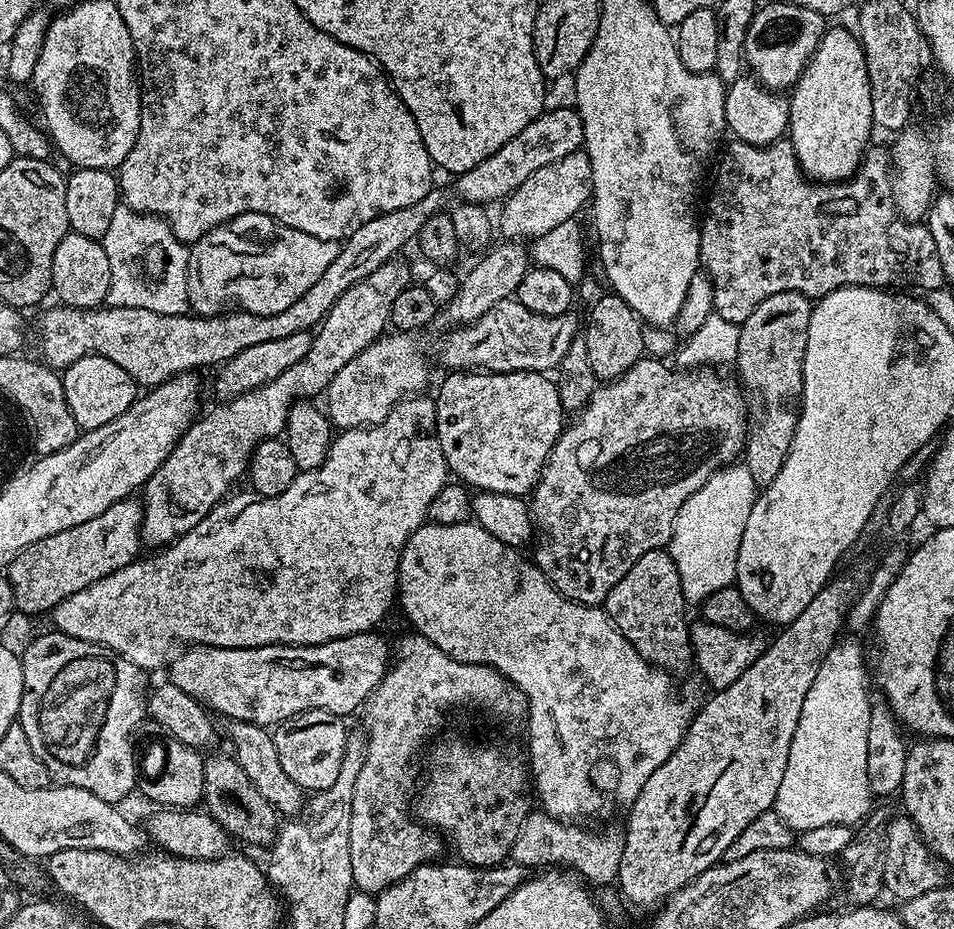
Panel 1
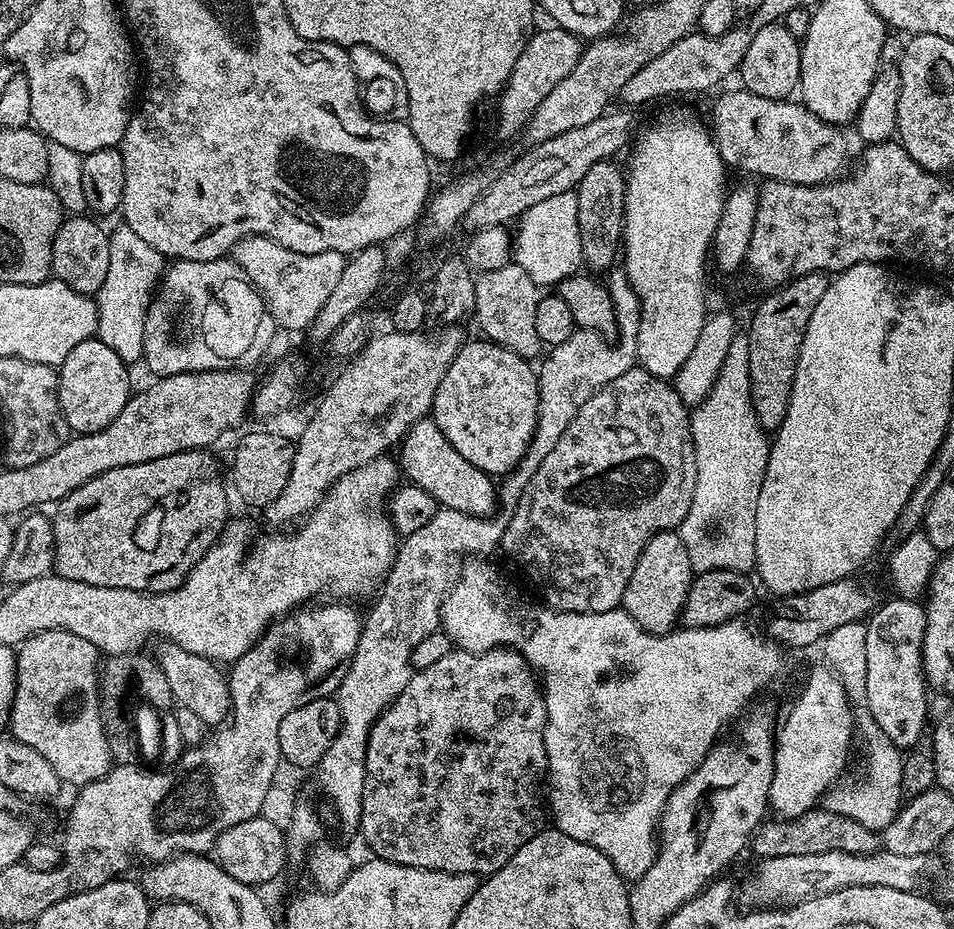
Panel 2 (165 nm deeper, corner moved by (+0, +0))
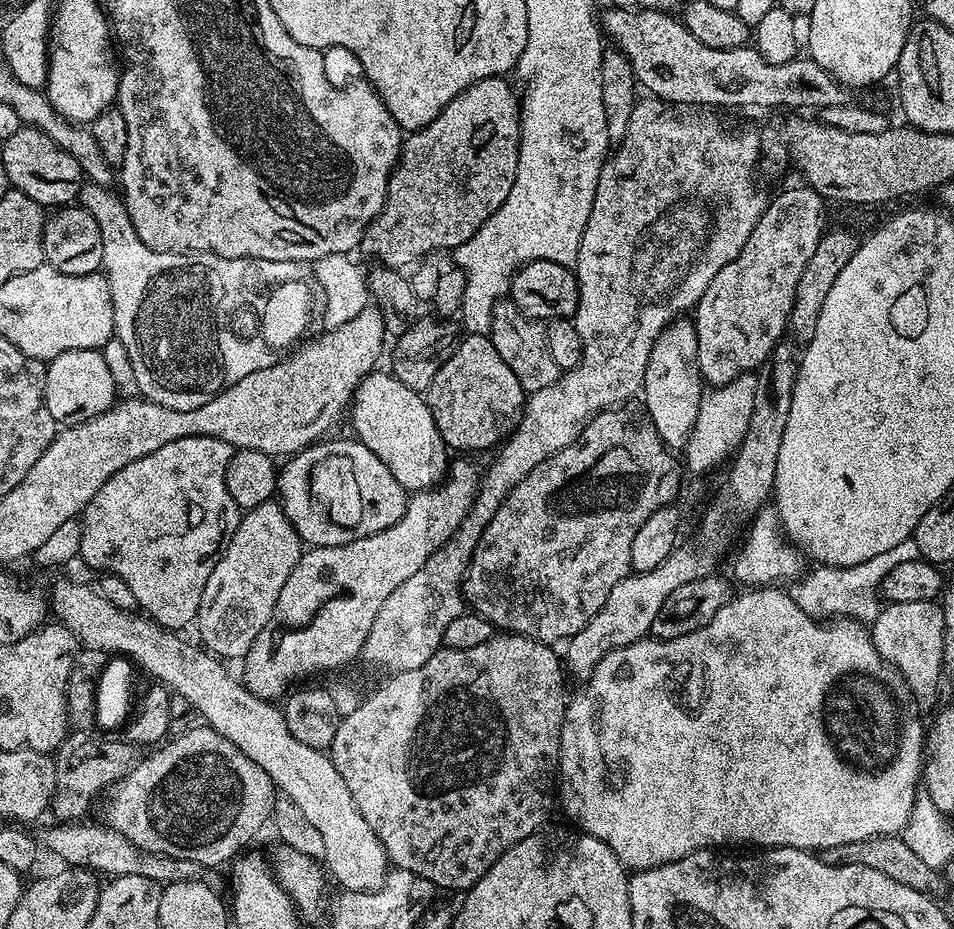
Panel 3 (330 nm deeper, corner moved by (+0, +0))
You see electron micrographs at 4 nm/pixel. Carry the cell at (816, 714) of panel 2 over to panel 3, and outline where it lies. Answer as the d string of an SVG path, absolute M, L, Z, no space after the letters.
M769 586L769 587L766 587L766 588L754 588L754 589L751 589L751 590L744 590L744 591L741 591L741 592L744 592L744 593L742 593L742 594L741 594L741 596L740 596L740 593L739 593L739 594L736 594L736 595L733 595L733 597L732 597L732 600L731 600L731 601L730 601L730 602L726 602L726 606L722 606L722 610L718 610L718 614L714 614L714 618L713 618L713 619L712 619L712 621L711 621L711 622L709 622L709 624L707 624L707 625L706 625L706 626L702 626L702 630L694 630L694 631L693 631L693 632L691 632L691 633L690 633L690 634L686 634L686 635L685 635L685 636L683 636L683 637L682 637L682 638L674 638L674 639L673 639L673 640L657 640L657 639L655 639L655 638L645 638L645 639L643 639L643 640L639 640L639 641L638 641L638 642L634 642L634 643L633 643L633 644L631 644L631 645L630 645L630 646L622 646L622 647L621 647L621 648L619 648L619 649L618 649L618 650L614 650L614 651L613 651L613 652L611 652L611 653L610 653L610 654L606 654L606 658L602 658L602 659L601 659L601 660L600 660L600 661L599 661L599 662L598 662L598 666L597 666L597 667L596 667L596 668L595 668L595 669L594 669L594 670L593 670L593 672L592 672L592 677L591 677L591 678L590 678L590 679L588 679L588 680L586 680L586 681L583 681L583 684L582 684L582 687L581 687L581 688L584 688L584 689L582 689L582 690L581 690L581 692L580 692L580 693L578 693L578 694L577 694L577 696L576 696L576 697L574 697L574 698L573 698L573 700L572 700L572 697L571 697L571 699L569 699L569 700L568 700L568 701L567 701L567 704L566 704L566 707L565 707L565 709L564 709L564 725L563 725L563 726L562 726L562 738L561 738L561 739L560 739L560 771L559 771L559 773L558 773L558 804L559 804L559 807L561 807L561 806L562 806L562 807L564 807L564 812L565 812L565 814L566 814L566 815L568 815L568 816L569 816L569 818L570 818L570 819L572 819L572 820L573 820L573 821L572 821L572 820L569 820L569 821L571 821L571 823L572 823L572 824L573 824L573 825L575 825L575 827L576 827L576 828L577 828L577 829L579 829L579 831L582 831L582 832L585 832L585 833L586 833L586 834L590 834L590 835L591 835L591 836L593 836L593 837L594 837L594 838L598 838L598 839L599 839L599 840L601 840L601 841L602 841L602 842L606 842L606 846L610 846L610 850L614 850L614 854L615 854L615 855L616 855L616 857L617 857L617 858L618 858L618 859L619 859L619 860L620 860L620 861L621 861L621 862L623 862L623 864L624 864L624 867L625 867L625 869L628 869L628 870L639 870L639 869L642 869L642 868L653 868L653 867L654 867L654 866L658 866L658 865L659 865L659 864L669 864L669 863L670 863L670 862L674 862L674 861L675 861L675 860L677 860L677 859L678 859L678 858L682 858L682 857L683 857L683 856L688 856L688 855L689 855L689 854L691 854L691 852L699 852L699 851L700 851L700 849L701 849L701 848L710 848L710 849L713 849L713 850L720 850L720 849L723 849L723 847L722 847L722 846L723 846L723 844L753 844L753 846L754 846L754 847L753 847L753 849L756 849L756 850L767 850L767 849L769 849L769 848L803 848L803 849L805 849L805 850L823 850L823 849L825 849L825 848L833 848L833 847L834 847L834 846L846 846L846 845L847 845L847 844L849 844L849 843L850 843L850 842L862 842L862 841L863 841L863 840L865 840L865 839L866 839L866 838L874 838L874 837L875 837L875 836L894 836L894 835L897 835L897 834L900 834L900 833L903 833L903 830L904 830L904 827L905 827L905 826L906 826L906 822L907 822L907 821L908 821L908 819L909 819L909 818L910 818L910 814L911 814L911 813L912 813L912 807L913 807L913 806L914 806L914 798L915 798L915 797L916 797L916 790L917 790L917 788L919 788L919 787L921 787L921 784L922 784L922 765L923 765L923 763L924 763L924 737L925 737L925 735L926 735L926 724L925 724L925 721L923 721L923 722L922 722L922 721L920 721L920 712L921 712L921 709L920 709L920 708L919 708L919 707L918 707L918 705L917 705L917 703L916 703L916 697L915 697L915 696L913 696L913 695L912 695L912 691L911 691L911 690L910 690L910 686L909 686L909 685L908 685L908 683L906 683L906 682L905 682L905 680L904 680L904 679L903 679L903 678L902 678L902 674L901 674L901 673L900 673L900 672L897 672L897 671L896 671L896 669L895 669L895 668L893 668L893 667L892 667L892 665L890 665L890 664L888 664L888 663L886 663L886 662L885 662L885 660L883 660L883 658L881 658L881 656L880 656L880 655L879 655L879 654L878 654L878 650L877 650L877 649L876 649L876 647L875 647L875 646L874 646L874 642L873 642L873 641L872 641L872 634L871 634L871 631L869 631L869 629L868 629L868 628L867 628L867 627L865 627L865 625L863 625L863 624L861 624L861 623L860 623L860 621L859 621L859 620L857 620L857 619L855 619L855 618L836 618L836 619L833 619L833 620L832 620L832 621L831 621L831 622L825 622L825 621L824 621L824 620L823 620L823 619L820 619L820 618L817 618L817 617L814 617L814 616L811 616L811 615L810 615L810 614L806 614L806 610L802 610L802 609L801 609L801 608L800 608L800 607L799 607L799 606L798 606L798 602L794 602L794 598L790 598L790 597L789 597L789 596L788 596L788 593L787 593L787 591L785 591L785 589L784 589L784 588L783 588L783 587L780 587L780 586Z

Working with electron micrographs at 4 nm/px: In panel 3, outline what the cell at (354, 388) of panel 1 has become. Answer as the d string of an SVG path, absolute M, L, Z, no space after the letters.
M267 502L249 508L240 517L240 524L234 530L222 558L214 566L210 578L206 582L206 590L202 590L202 602L194 621L194 628L200 631L199 643L208 652L225 661L243 658L250 650L254 638L270 622L270 614L274 614L274 606L278 602L278 594L282 586L286 586L286 578L290 578L290 570L300 560L302 541L294 526L286 518L279 503Z

